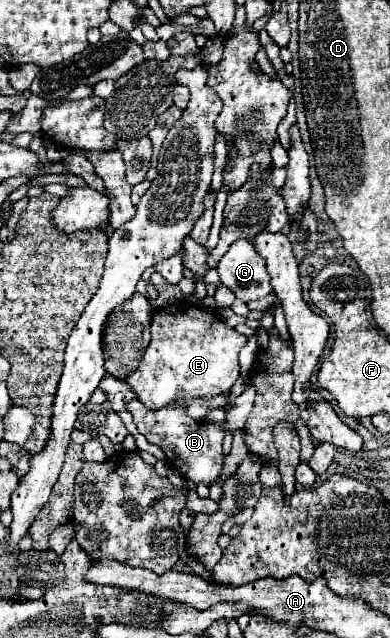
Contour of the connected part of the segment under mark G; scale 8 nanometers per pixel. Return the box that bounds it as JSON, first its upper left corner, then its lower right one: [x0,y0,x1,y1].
[216,239,272,303]

